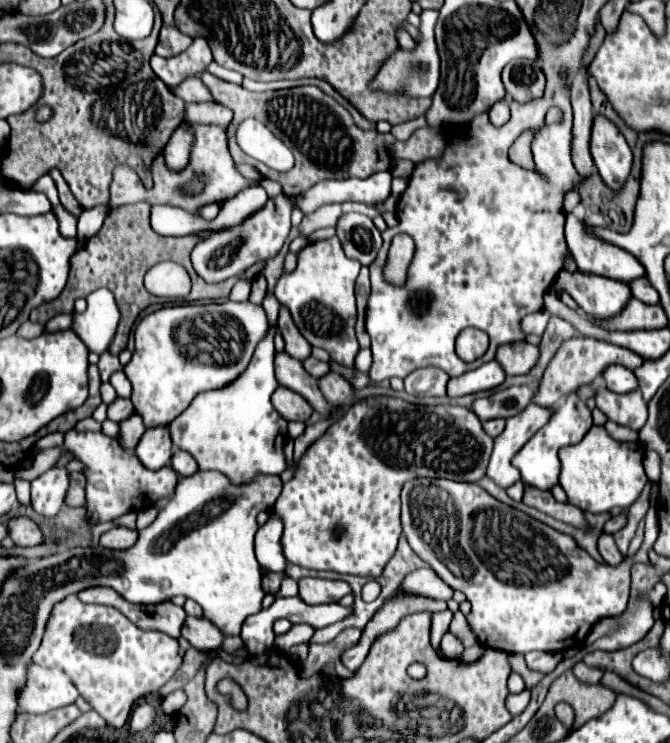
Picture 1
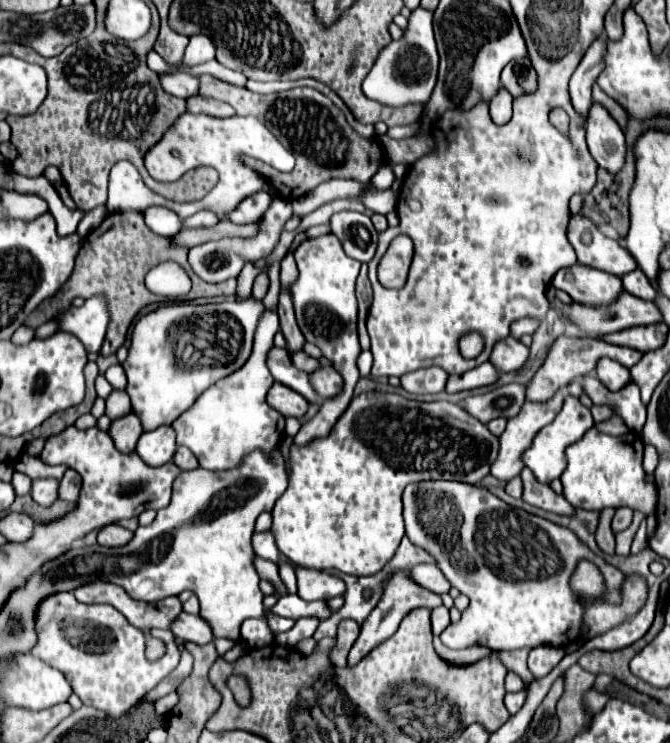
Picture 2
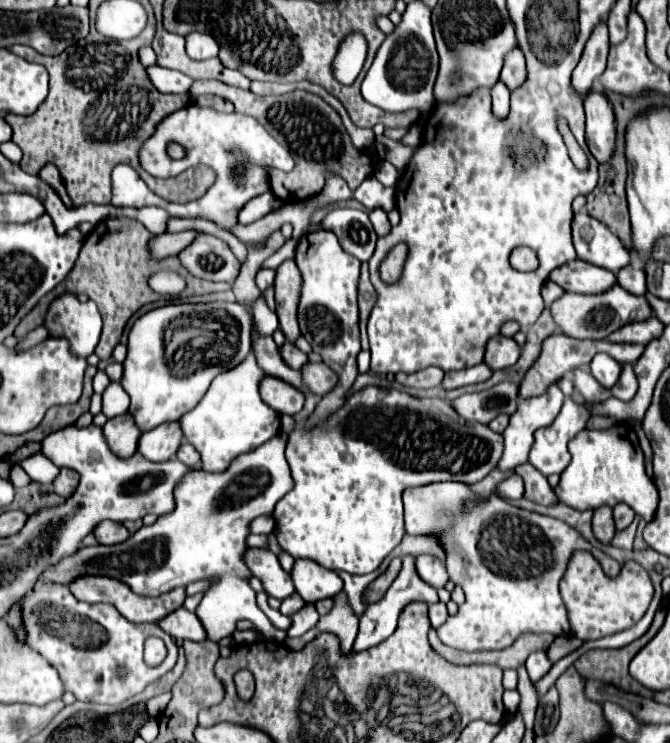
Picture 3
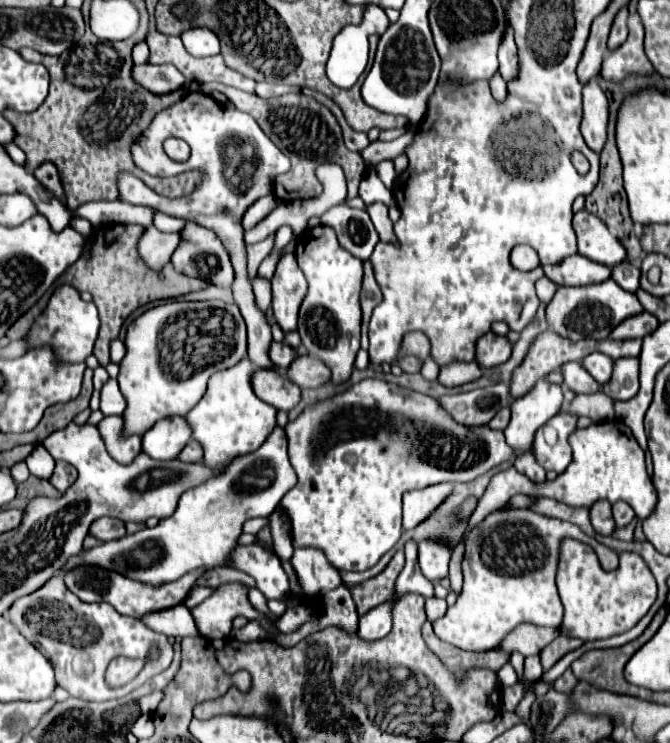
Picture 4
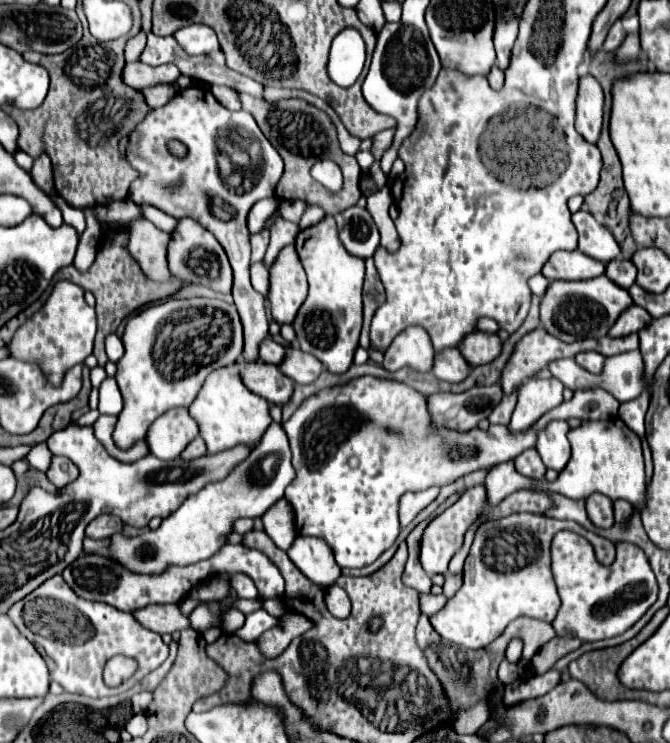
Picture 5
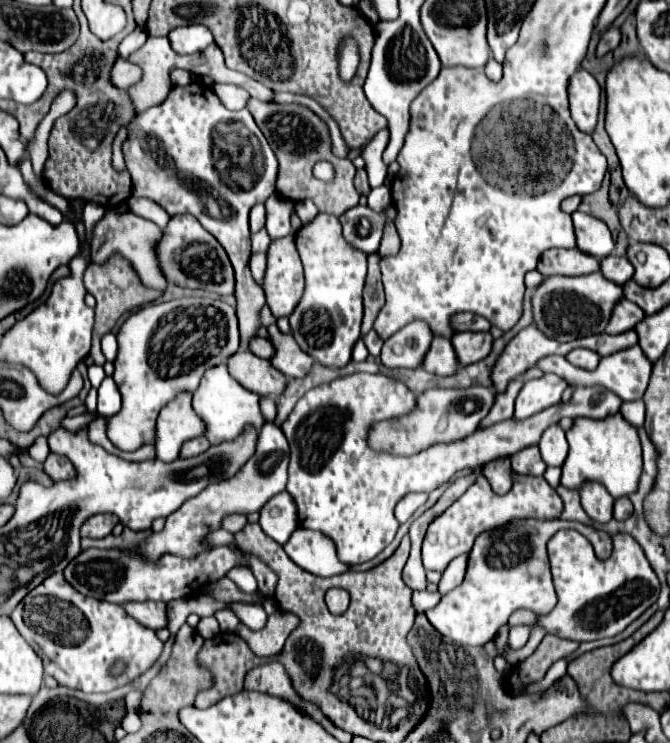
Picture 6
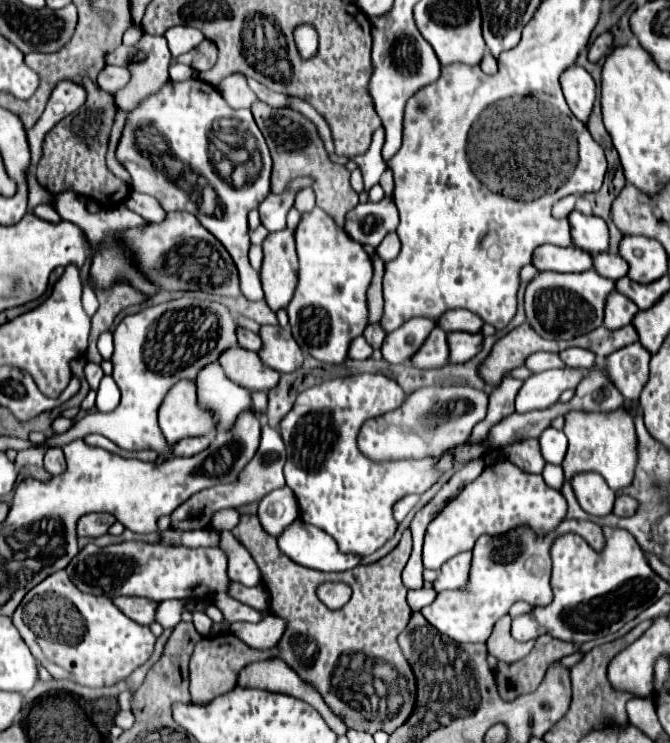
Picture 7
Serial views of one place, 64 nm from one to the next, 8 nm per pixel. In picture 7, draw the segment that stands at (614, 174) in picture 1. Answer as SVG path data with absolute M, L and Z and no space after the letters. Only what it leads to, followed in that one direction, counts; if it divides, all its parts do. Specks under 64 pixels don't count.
M578 64L570 66L564 70L564 74L560 76L560 86L564 92L564 98L572 110L572 114L586 122L590 112L592 112L592 104L596 98L596 84L592 80L592 76Z

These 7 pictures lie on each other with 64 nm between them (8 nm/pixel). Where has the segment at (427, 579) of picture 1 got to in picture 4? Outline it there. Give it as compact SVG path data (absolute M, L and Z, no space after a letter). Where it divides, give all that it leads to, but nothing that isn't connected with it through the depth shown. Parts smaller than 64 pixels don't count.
M428 538L420 542L418 562L428 580L436 582L448 576L448 560L450 560L450 546L444 540Z

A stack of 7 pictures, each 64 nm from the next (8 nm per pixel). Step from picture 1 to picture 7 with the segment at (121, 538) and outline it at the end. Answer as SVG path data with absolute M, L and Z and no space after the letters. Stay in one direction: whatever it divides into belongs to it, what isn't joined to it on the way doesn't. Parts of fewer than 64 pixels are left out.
M86 514L86 516L80 516L78 518L78 524L76 524L76 532L78 536L90 536L90 538L96 538L96 536L102 536L108 532L108 528L116 522L116 518L112 514Z

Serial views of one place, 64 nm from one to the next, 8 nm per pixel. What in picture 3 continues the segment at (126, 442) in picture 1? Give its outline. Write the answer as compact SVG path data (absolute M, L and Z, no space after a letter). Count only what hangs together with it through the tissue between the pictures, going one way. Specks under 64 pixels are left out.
M120 414L110 418L102 426L102 434L118 458L130 458L138 450L140 430L128 414Z

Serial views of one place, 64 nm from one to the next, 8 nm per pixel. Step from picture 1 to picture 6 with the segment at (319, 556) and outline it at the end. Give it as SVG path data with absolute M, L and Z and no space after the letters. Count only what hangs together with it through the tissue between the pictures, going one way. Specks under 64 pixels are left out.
M352 374L336 378L328 384L308 390L286 422L280 426L290 444L288 486L298 506L298 524L318 530L334 540L338 556L346 564L362 564L382 552L398 530L394 506L410 492L430 492L444 482L450 482L456 472L466 468L482 468L496 458L512 456L514 452L538 444L542 432L560 418L606 418L620 410L620 396L612 390L596 386L576 386L570 402L554 404L526 420L502 420L484 430L476 430L466 440L428 448L416 456L392 456L372 452L366 444L368 428L374 422L390 420L408 414L416 404L416 394L382 374Z

